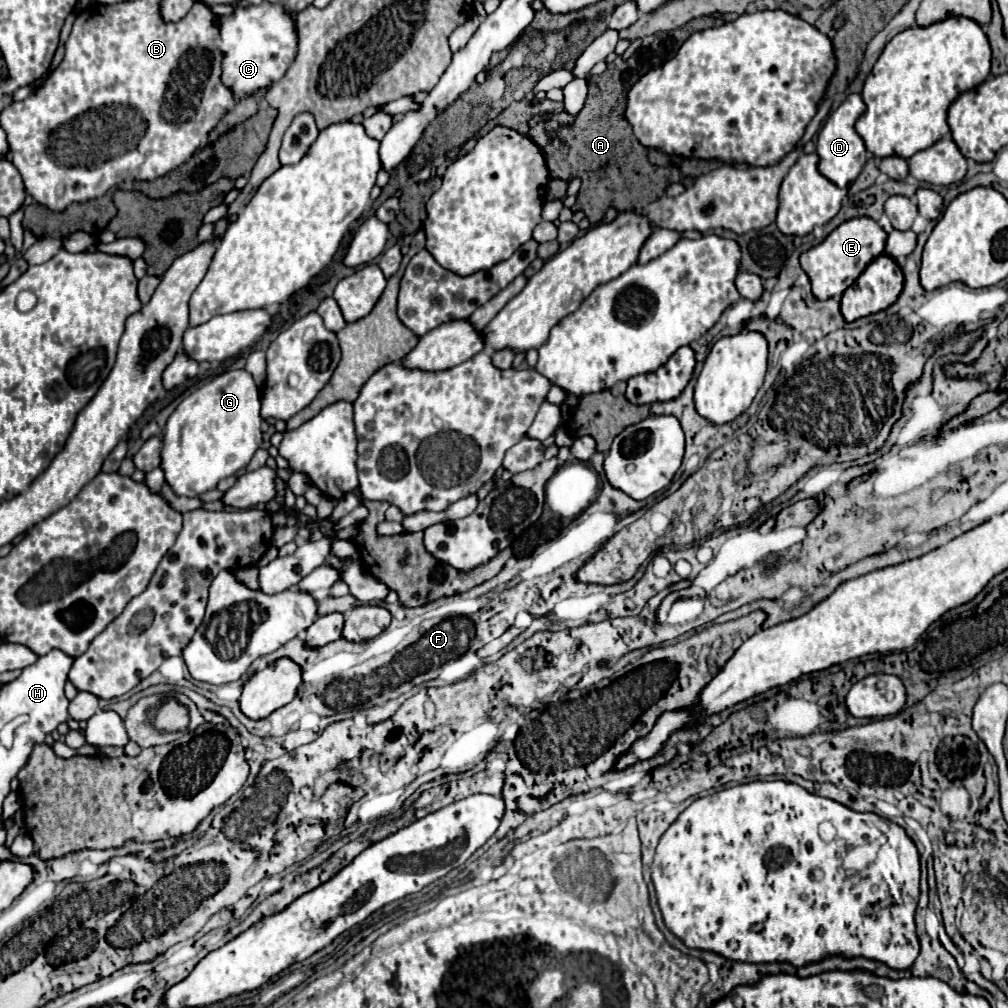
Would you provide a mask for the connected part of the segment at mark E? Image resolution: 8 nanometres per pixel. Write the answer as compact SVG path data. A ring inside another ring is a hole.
M852 218L834 228L824 242L810 248L800 256L800 264L812 282L812 292L818 300L840 298L848 286L856 282L856 278L864 272L864 268L884 252L888 234L882 226L872 218Z

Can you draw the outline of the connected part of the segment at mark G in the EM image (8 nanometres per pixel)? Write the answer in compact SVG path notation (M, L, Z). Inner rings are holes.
M230 370L190 394L180 402L164 428L162 470L166 482L180 496L198 496L214 490L218 480L234 476L248 466L250 458L262 444L260 392L252 374ZM204 424L222 424L204 434Z

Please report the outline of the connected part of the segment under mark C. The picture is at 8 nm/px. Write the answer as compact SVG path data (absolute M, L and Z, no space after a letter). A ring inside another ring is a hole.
M266 2L252 8L236 6L234 16L220 16L220 32L224 42L220 48L224 52L222 80L236 92L238 98L248 96L260 88L268 88L272 82L280 80L298 46L294 20L282 10L280 4Z

